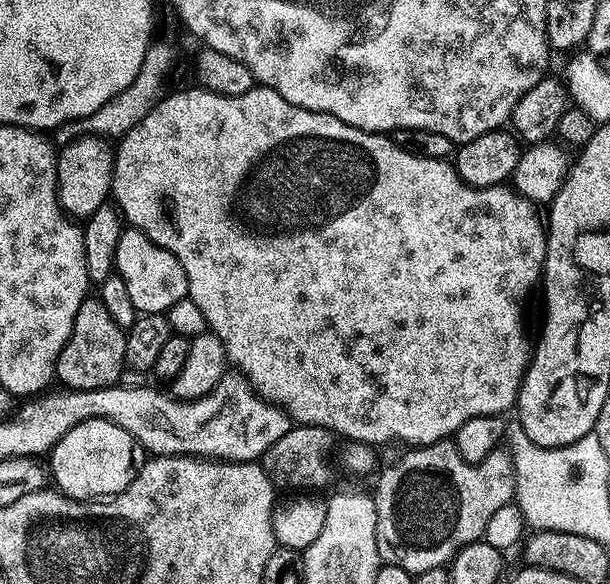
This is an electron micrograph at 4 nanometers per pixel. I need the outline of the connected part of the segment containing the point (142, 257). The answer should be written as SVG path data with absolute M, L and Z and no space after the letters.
M135 228L125 229L118 240L115 273L126 280L126 288L130 291L130 300L134 300L134 308L140 314L167 315L168 309L178 300L188 297L188 281L182 264L166 248L154 244L145 236L144 231Z

